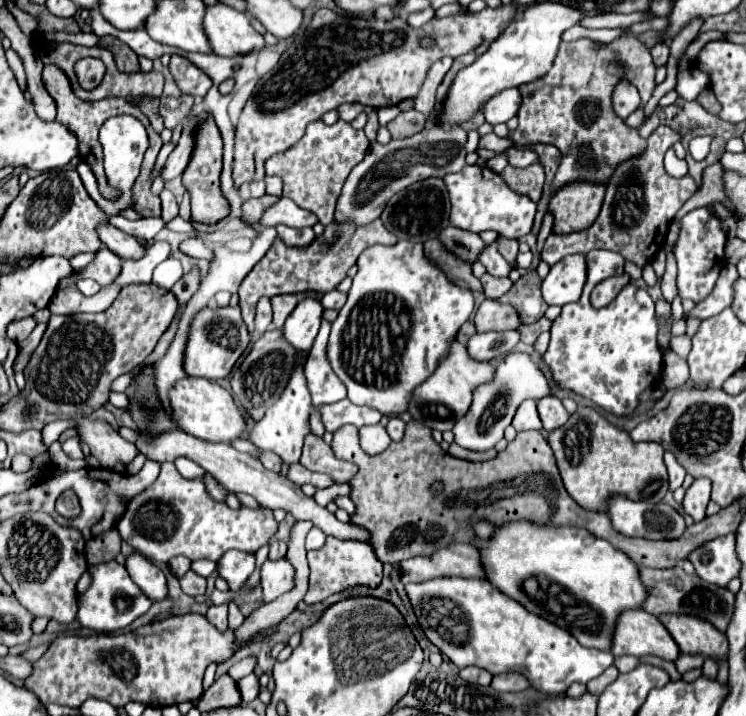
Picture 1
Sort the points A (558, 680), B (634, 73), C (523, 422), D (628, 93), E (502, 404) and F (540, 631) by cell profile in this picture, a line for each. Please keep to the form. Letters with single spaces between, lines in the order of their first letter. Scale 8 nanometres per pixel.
A F
B
C
D
E

